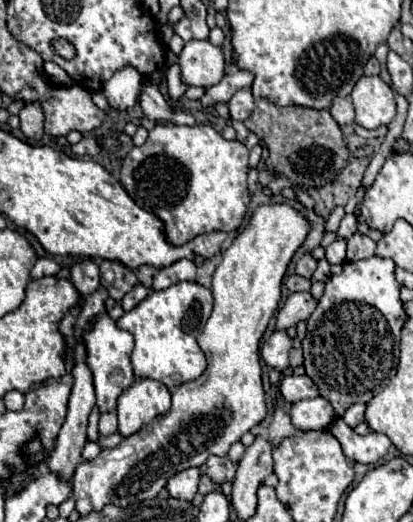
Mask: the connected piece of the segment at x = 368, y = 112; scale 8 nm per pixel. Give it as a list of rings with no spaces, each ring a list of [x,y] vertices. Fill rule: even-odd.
[[[362,75],[350,97],[356,109],[356,123],[364,129],[388,125],[396,115],[394,91],[386,81],[382,81],[382,77]]]

